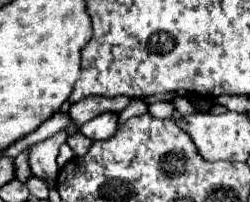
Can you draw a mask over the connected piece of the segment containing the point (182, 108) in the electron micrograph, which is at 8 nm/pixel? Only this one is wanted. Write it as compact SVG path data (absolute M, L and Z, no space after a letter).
M178 97L172 100L171 103L176 107L176 111L180 116L198 113L193 104L190 103L190 100L188 100L187 98Z

